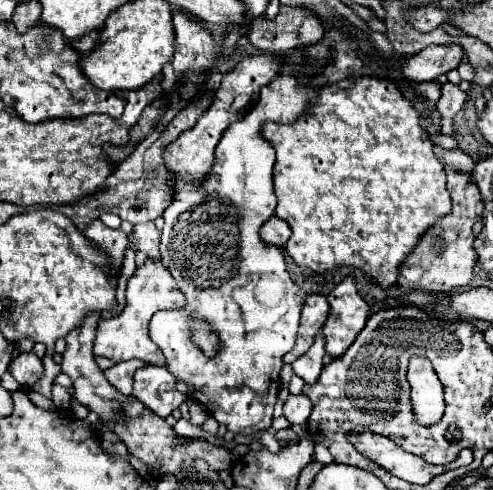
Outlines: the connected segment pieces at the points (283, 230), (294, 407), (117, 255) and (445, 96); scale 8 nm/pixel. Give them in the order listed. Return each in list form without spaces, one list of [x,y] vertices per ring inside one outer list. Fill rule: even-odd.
[[[271,217],[259,231],[261,241],[265,245],[273,245],[273,247],[283,247],[287,243],[287,239],[291,237],[291,229],[289,225],[279,219],[279,217]]]
[[[289,395],[283,405],[283,415],[291,425],[303,425],[311,415],[311,407],[313,405],[305,395]]]
[[[93,221],[85,229],[85,239],[97,245],[107,255],[107,265],[111,269],[119,269],[123,265],[123,253],[129,247],[129,239],[121,229],[109,229],[101,221]]]
[[[445,83],[441,87],[441,99],[437,101],[437,109],[441,113],[443,125],[451,125],[453,123],[453,117],[455,117],[457,111],[463,109],[465,99],[467,99],[467,93],[461,91],[457,85]]]

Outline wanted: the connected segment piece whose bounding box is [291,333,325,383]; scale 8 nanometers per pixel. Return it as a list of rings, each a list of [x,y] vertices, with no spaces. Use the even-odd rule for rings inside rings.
[[[321,333],[315,337],[313,345],[309,347],[309,351],[301,357],[297,357],[291,367],[295,371],[295,375],[299,375],[305,383],[313,383],[319,379],[319,373],[323,369],[323,355],[325,355],[325,341],[321,337]]]

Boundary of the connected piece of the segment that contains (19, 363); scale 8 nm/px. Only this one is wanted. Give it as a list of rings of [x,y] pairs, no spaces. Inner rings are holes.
[[[19,353],[9,365],[9,373],[21,387],[33,387],[43,373],[43,363],[35,353]]]

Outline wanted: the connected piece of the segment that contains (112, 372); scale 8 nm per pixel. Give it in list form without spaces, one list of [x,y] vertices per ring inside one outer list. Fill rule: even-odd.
[[[125,361],[125,363],[117,363],[111,369],[105,369],[105,377],[107,381],[121,393],[121,395],[129,395],[131,393],[131,385],[133,385],[133,373],[141,367],[145,367],[147,363],[143,361]]]

